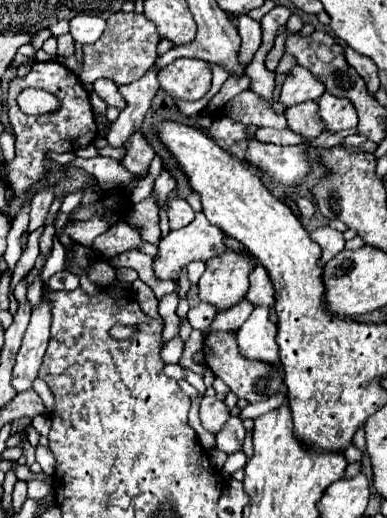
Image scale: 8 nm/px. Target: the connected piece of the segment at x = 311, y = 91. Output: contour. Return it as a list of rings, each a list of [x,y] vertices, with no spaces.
[[[295,66],[283,82],[279,102],[283,106],[293,106],[307,100],[319,100],[323,92],[325,92],[325,84],[321,84],[307,68]]]

